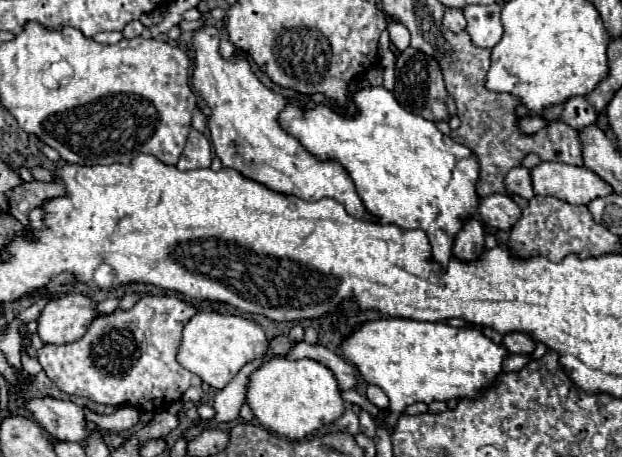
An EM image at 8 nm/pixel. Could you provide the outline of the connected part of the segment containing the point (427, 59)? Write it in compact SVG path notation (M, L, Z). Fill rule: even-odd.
M412 47L402 51L396 61L394 97L398 99L398 103L402 103L402 107L406 107L406 111L414 111L416 115L422 115L424 119L430 119L434 123L448 121L452 115L456 115L456 105L454 99L446 93L438 61Z

